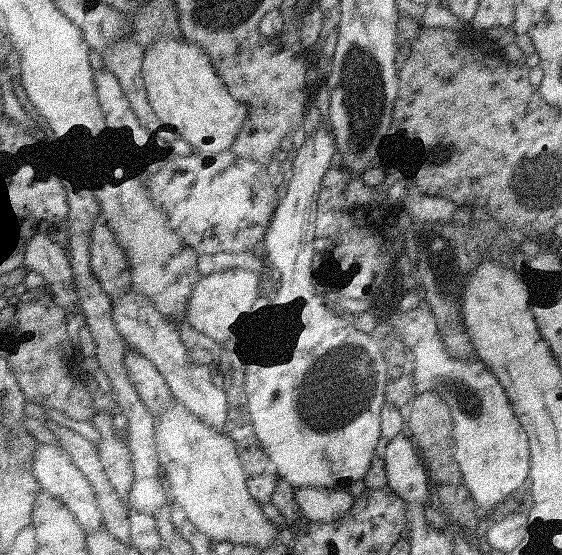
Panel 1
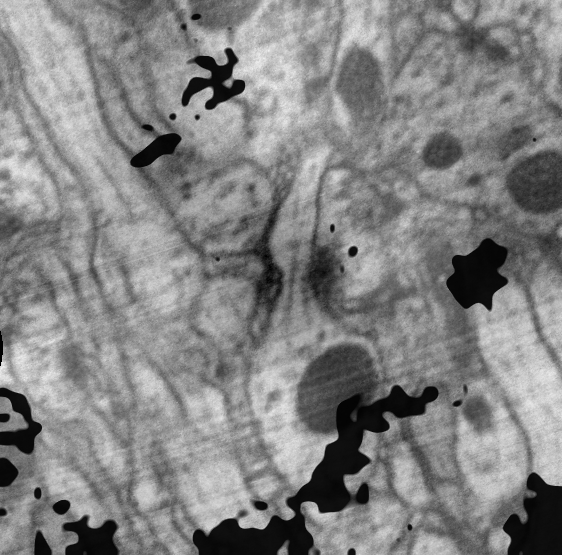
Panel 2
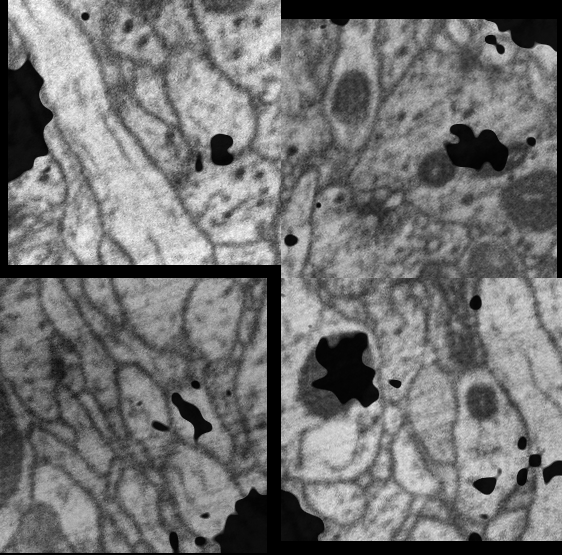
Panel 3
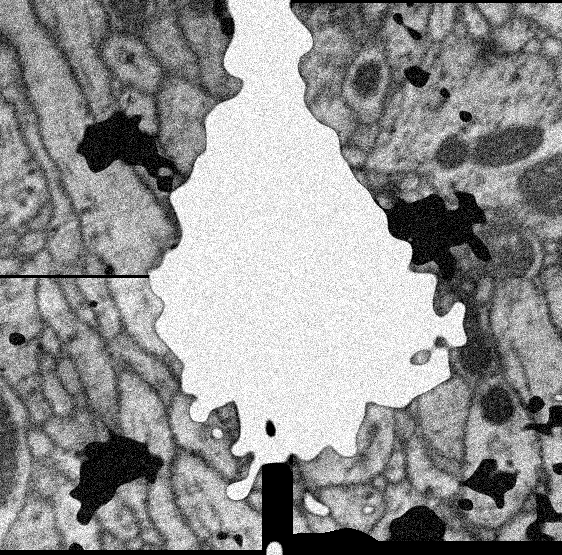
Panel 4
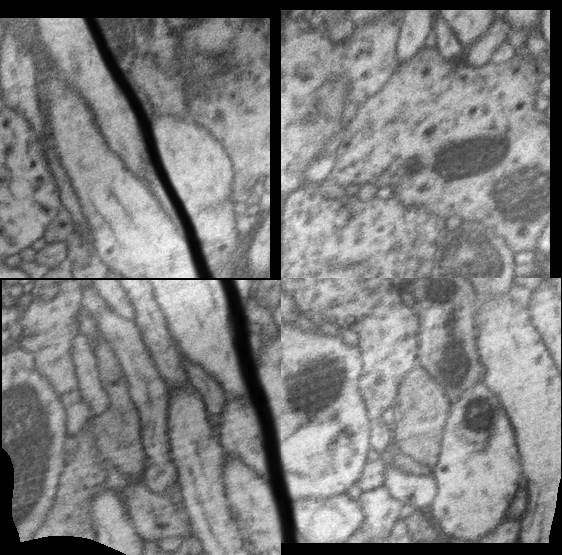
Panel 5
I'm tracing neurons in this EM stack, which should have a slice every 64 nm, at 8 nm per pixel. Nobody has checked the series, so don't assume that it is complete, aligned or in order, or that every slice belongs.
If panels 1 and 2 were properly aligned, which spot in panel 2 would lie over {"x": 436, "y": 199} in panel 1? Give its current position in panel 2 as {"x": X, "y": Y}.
{"x": 436, "y": 199}

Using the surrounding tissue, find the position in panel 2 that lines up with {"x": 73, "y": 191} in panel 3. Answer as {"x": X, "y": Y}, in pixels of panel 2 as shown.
{"x": 66, "y": 204}

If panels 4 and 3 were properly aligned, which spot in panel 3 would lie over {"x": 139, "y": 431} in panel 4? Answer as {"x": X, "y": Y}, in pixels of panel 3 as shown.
{"x": 144, "y": 434}

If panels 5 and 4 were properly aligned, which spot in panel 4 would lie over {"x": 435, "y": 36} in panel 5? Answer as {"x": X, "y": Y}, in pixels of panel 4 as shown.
{"x": 465, "y": 26}

